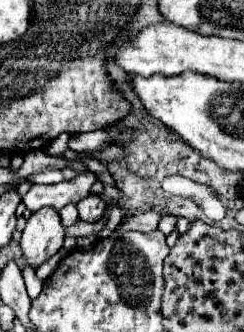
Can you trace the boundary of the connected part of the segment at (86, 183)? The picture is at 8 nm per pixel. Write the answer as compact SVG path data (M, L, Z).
M79 172L73 180L63 180L57 184L33 184L31 190L23 196L23 204L35 212L43 206L52 206L60 210L67 204L77 204L89 196L91 186L99 182L95 172Z

